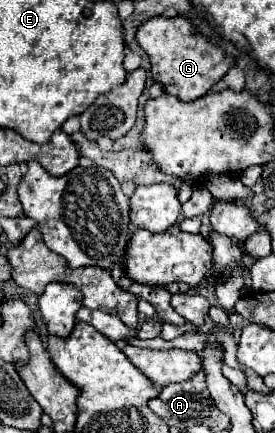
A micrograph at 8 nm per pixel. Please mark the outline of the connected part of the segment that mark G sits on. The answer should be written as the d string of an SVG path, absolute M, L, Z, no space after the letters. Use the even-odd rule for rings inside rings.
M186 16L148 18L138 28L136 40L142 46L142 50L150 56L152 78L158 84L162 84L166 94L178 96L184 102L192 102L204 96L236 64L236 60L228 56L220 46L212 44L206 36L198 34L194 24Z

